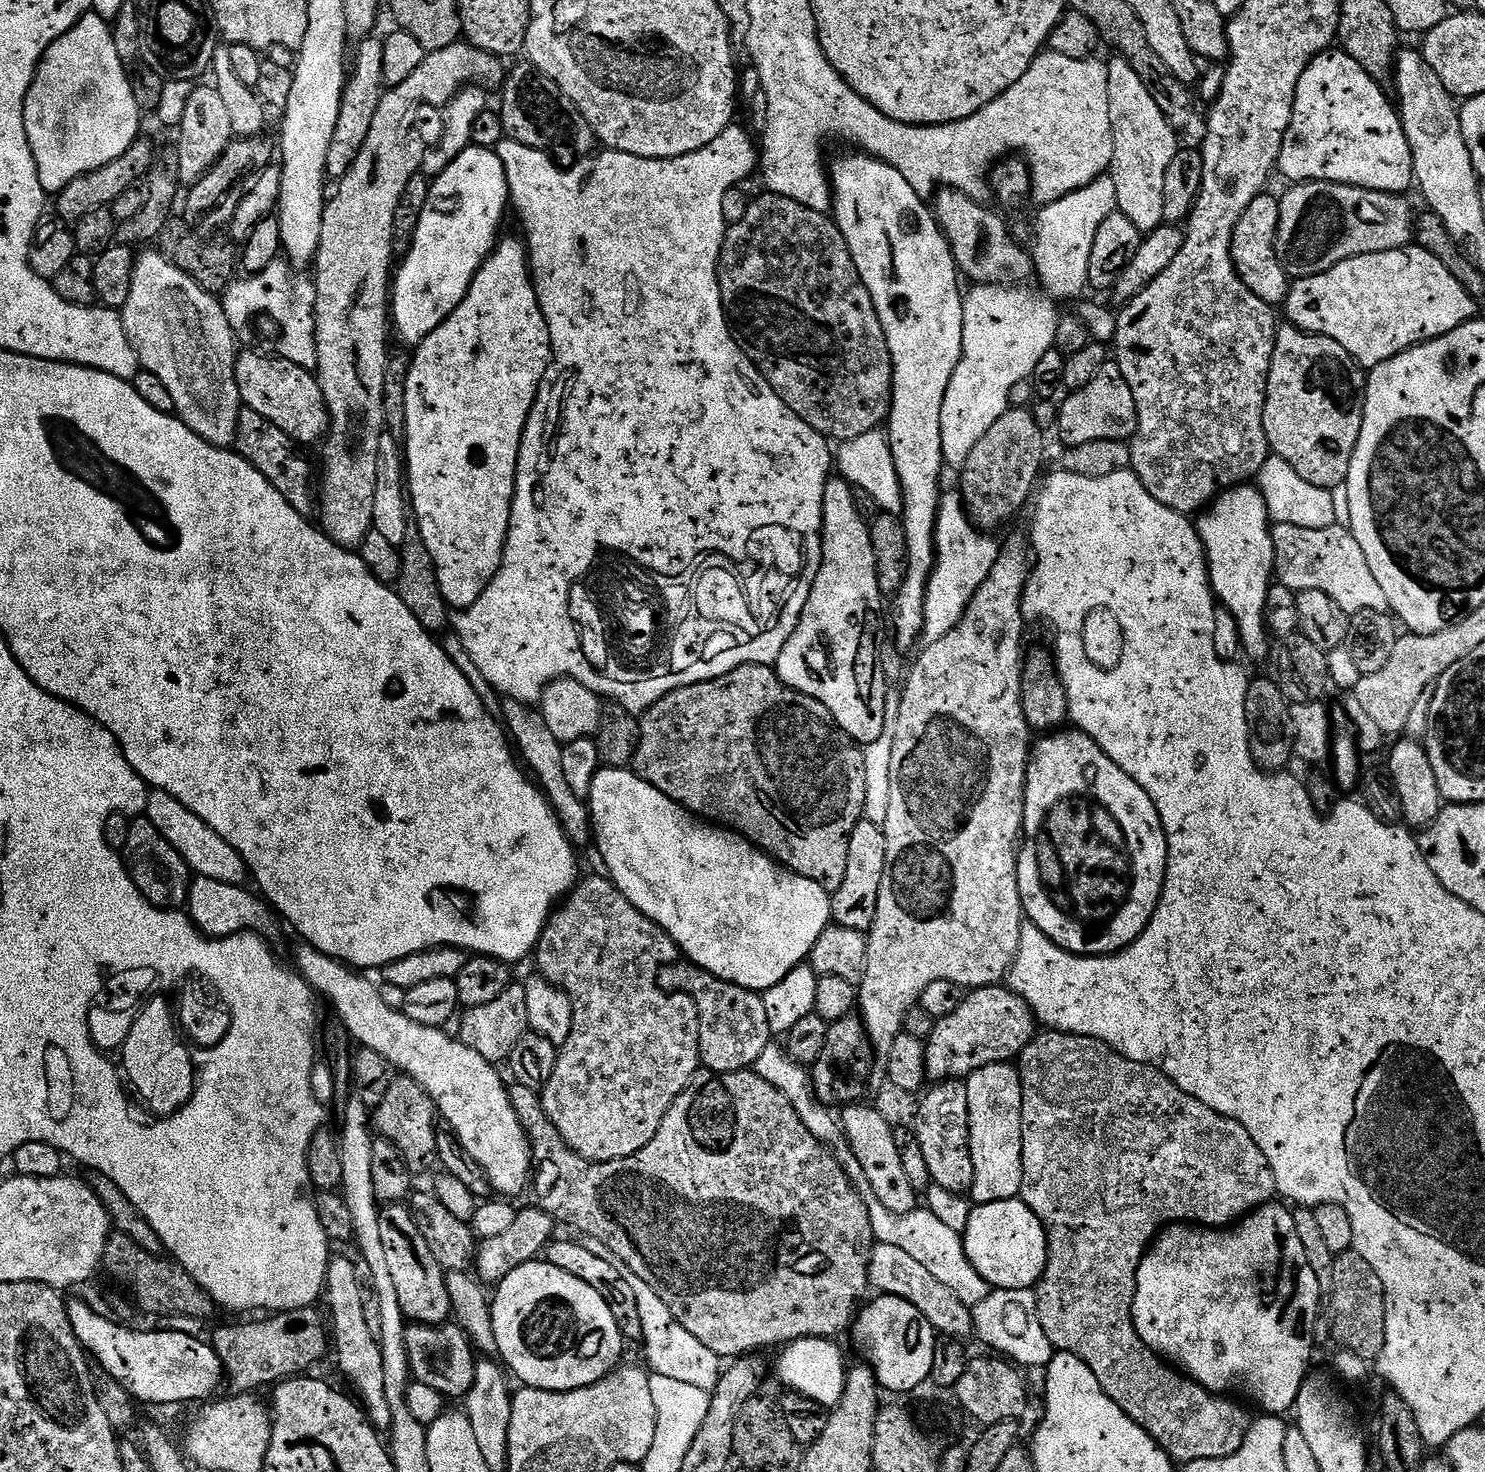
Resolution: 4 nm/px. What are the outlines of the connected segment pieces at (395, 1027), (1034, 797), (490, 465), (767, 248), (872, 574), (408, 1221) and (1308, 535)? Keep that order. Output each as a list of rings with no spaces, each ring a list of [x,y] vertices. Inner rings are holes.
[[[300,942],[296,948],[295,971],[299,972],[300,977],[311,986],[312,991],[317,997],[329,1000],[336,1007],[336,1012],[340,1015],[343,1031],[349,1037],[357,1040],[357,1045],[378,1050],[382,1058],[386,1058],[392,1063],[392,1067],[397,1073],[409,1076],[417,1080],[430,1094],[430,1098],[435,1102],[439,1115],[444,1120],[447,1127],[462,1142],[464,1155],[474,1158],[478,1166],[488,1176],[488,1183],[493,1189],[496,1188],[501,1197],[516,1198],[524,1192],[524,1187],[529,1187],[530,1177],[534,1172],[534,1161],[532,1159],[532,1143],[528,1140],[526,1130],[510,1102],[508,1084],[500,1081],[500,1076],[495,1067],[489,1064],[482,1054],[470,1050],[466,1045],[460,1043],[459,1039],[447,1036],[444,1028],[427,1028],[410,1018],[406,1018],[404,1011],[396,1011],[382,1002],[382,995],[379,987],[367,980],[367,975],[353,970],[347,964],[341,964],[333,956],[327,956],[318,951],[314,946]]]
[[[1056,730],[1035,745],[1028,761],[1024,830],[1016,865],[1024,915],[1059,948],[1078,956],[1111,956],[1124,951],[1151,922],[1168,869],[1168,834],[1146,790],[1079,730]]]
[[[501,239],[489,256],[488,261],[478,270],[476,277],[472,279],[470,290],[466,298],[415,349],[416,357],[411,357],[408,366],[408,377],[404,383],[406,394],[406,422],[404,423],[404,436],[408,440],[406,444],[406,492],[410,497],[410,512],[414,522],[420,527],[422,538],[426,542],[426,550],[430,550],[430,558],[436,567],[438,574],[438,586],[442,590],[442,598],[448,603],[449,609],[463,610],[474,606],[478,598],[490,586],[492,579],[500,573],[504,547],[508,537],[510,526],[510,514],[512,513],[512,499],[516,493],[516,467],[518,466],[518,454],[524,427],[529,414],[540,392],[540,384],[548,372],[548,366],[552,362],[552,343],[550,342],[550,330],[546,326],[546,318],[540,309],[540,303],[536,297],[536,286],[532,283],[530,265],[528,263],[528,250],[523,239]]]
[[[771,194],[763,195],[764,196],[758,197],[757,200],[755,197],[755,199],[749,203],[744,221],[740,224],[731,225],[731,227],[725,231],[724,245],[720,251],[718,282],[720,283],[722,302],[724,303],[724,313],[728,316],[728,323],[732,325],[732,335],[735,336],[736,341],[740,343],[740,348],[746,354],[746,358],[750,358],[750,362],[754,362],[754,366],[764,375],[766,382],[770,382],[774,394],[778,394],[778,398],[782,398],[782,402],[786,402],[786,406],[790,410],[794,410],[794,414],[798,414],[798,418],[802,418],[802,422],[806,422],[814,431],[820,432],[825,438],[832,442],[843,442],[845,440],[853,440],[854,438],[862,438],[862,434],[870,434],[871,432],[877,431],[877,429],[887,421],[888,412],[892,409],[892,359],[890,358],[890,346],[886,342],[886,334],[882,330],[882,322],[878,318],[876,307],[870,298],[870,290],[866,290],[866,286],[858,274],[858,266],[854,266],[854,258],[850,254],[850,246],[846,246],[846,238],[842,234],[842,230],[836,225],[835,219],[833,219],[829,213],[810,210],[810,206],[802,206],[790,198],[782,198],[781,196]]]
[[[843,478],[828,481],[820,572],[814,578],[802,618],[774,667],[783,684],[822,702],[849,738],[867,746],[882,738],[884,723],[890,719],[888,680],[876,653],[876,631],[886,600],[878,586],[872,530],[860,513],[861,505],[852,496],[852,489]]]
[[[407,1203],[387,1204],[380,1209],[380,1237],[382,1247],[386,1253],[386,1262],[390,1269],[390,1278],[394,1281],[394,1287],[398,1293],[398,1306],[402,1306],[405,1317],[409,1321],[418,1324],[439,1324],[441,1326],[449,1323],[452,1316],[452,1303],[448,1293],[448,1282],[446,1273],[438,1258],[430,1251],[430,1242],[422,1238],[422,1230],[418,1230],[418,1222],[414,1222],[414,1214]]]
[[[1273,523],[1272,537],[1276,555],[1275,579],[1291,592],[1320,590],[1322,594],[1330,594],[1330,598],[1349,614],[1389,611],[1386,593],[1378,586],[1378,578],[1374,578],[1370,562],[1366,562],[1366,554],[1362,554],[1362,546],[1358,546],[1351,528],[1340,528],[1336,523],[1328,529]]]

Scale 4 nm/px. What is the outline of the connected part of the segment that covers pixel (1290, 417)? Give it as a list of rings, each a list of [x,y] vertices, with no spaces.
[[[1284,322],[1276,329],[1274,358],[1270,362],[1268,389],[1264,399],[1264,429],[1271,455],[1285,459],[1314,486],[1333,490],[1343,485],[1350,474],[1350,462],[1358,446],[1364,421],[1365,369],[1361,368],[1345,348],[1325,336],[1303,332]]]

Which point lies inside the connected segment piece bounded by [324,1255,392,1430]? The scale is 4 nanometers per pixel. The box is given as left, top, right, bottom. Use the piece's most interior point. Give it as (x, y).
(358, 1352)

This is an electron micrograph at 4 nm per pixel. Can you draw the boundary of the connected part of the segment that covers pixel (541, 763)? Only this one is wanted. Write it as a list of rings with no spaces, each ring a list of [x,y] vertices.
[[[505,699],[504,716],[502,715],[502,724],[518,753],[519,759],[530,769],[535,783],[541,792],[548,797],[549,804],[552,805],[560,824],[565,828],[571,824],[584,823],[584,826],[591,825],[591,811],[581,797],[570,790],[570,785],[566,779],[564,767],[562,767],[562,750],[564,745],[558,738],[554,738],[554,733],[550,731],[550,726],[546,726],[546,718],[543,711],[537,710],[531,704],[523,704],[517,700]]]

